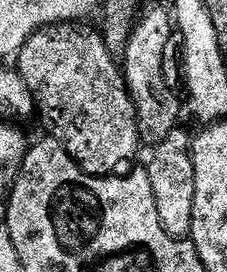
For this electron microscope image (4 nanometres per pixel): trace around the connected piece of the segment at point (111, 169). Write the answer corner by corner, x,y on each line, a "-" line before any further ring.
69,22
66,24
51,24
49,28
44,28
41,32
37,32
31,40
26,42
26,46
21,50
18,57
18,71
20,77
26,82
26,86
31,90
32,97
36,99
36,106
39,115
44,115
46,119
52,123
55,139
59,140
60,145
70,154
70,158
76,163
80,169
91,176
114,176
121,171
123,164
128,164
136,156
136,151
142,148
140,139
140,131
138,130
138,118
136,117
136,107
132,101
132,95
128,93
128,83
124,81
124,73
121,65
110,54
110,50
106,50
106,42
99,31
88,28
80,28
79,23

